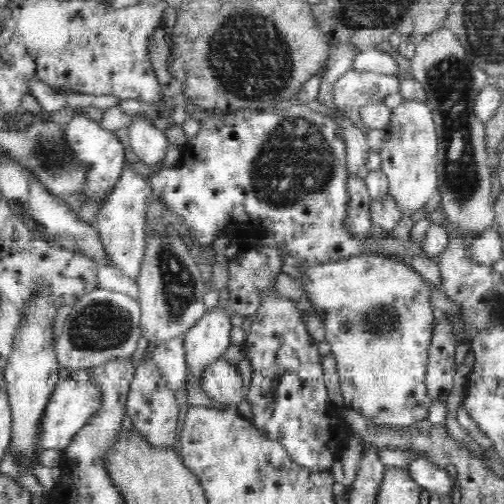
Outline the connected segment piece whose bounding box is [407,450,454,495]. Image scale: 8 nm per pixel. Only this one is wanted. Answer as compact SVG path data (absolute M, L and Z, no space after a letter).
M411 451L411 461L408 465L410 478L422 489L426 489L437 495L448 495L452 493L454 479L448 475L448 472L442 467L432 464L431 460L423 453Z

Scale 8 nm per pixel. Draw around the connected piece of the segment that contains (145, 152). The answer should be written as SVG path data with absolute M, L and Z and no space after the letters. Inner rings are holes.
M132 116L132 123L128 126L128 144L141 162L154 168L162 169L162 162L166 158L168 144L162 129L155 127L148 116Z

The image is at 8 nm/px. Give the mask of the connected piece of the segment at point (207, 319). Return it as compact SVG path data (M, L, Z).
M216 305L207 309L204 316L197 320L192 328L185 332L185 360L194 384L201 387L201 376L206 366L220 357L224 357L230 347L232 330L230 308Z

